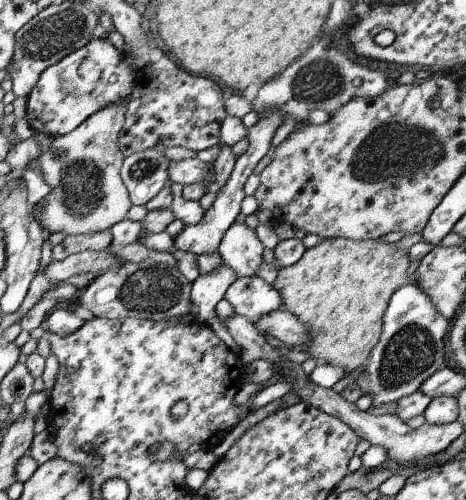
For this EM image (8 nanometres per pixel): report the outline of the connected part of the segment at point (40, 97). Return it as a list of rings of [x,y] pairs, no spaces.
[[[97,33],[85,46],[73,50],[54,66],[49,66],[45,71],[42,71],[37,83],[34,85],[34,89],[27,96],[26,118],[29,127],[33,129],[35,134],[59,138],[81,126],[95,112],[115,104],[119,99],[125,99],[128,105],[131,93],[136,85],[137,71],[132,71],[124,57],[124,53],[120,53],[113,44],[105,38],[100,38],[99,33]]]

